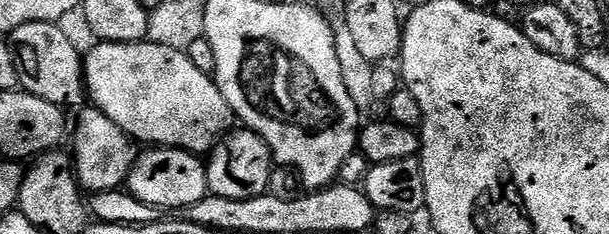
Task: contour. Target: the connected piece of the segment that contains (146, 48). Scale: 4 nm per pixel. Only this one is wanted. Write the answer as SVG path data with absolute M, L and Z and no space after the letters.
M148 40L99 42L83 58L86 93L95 109L109 116L136 143L210 155L232 129L233 115L214 77L186 56L182 50Z

